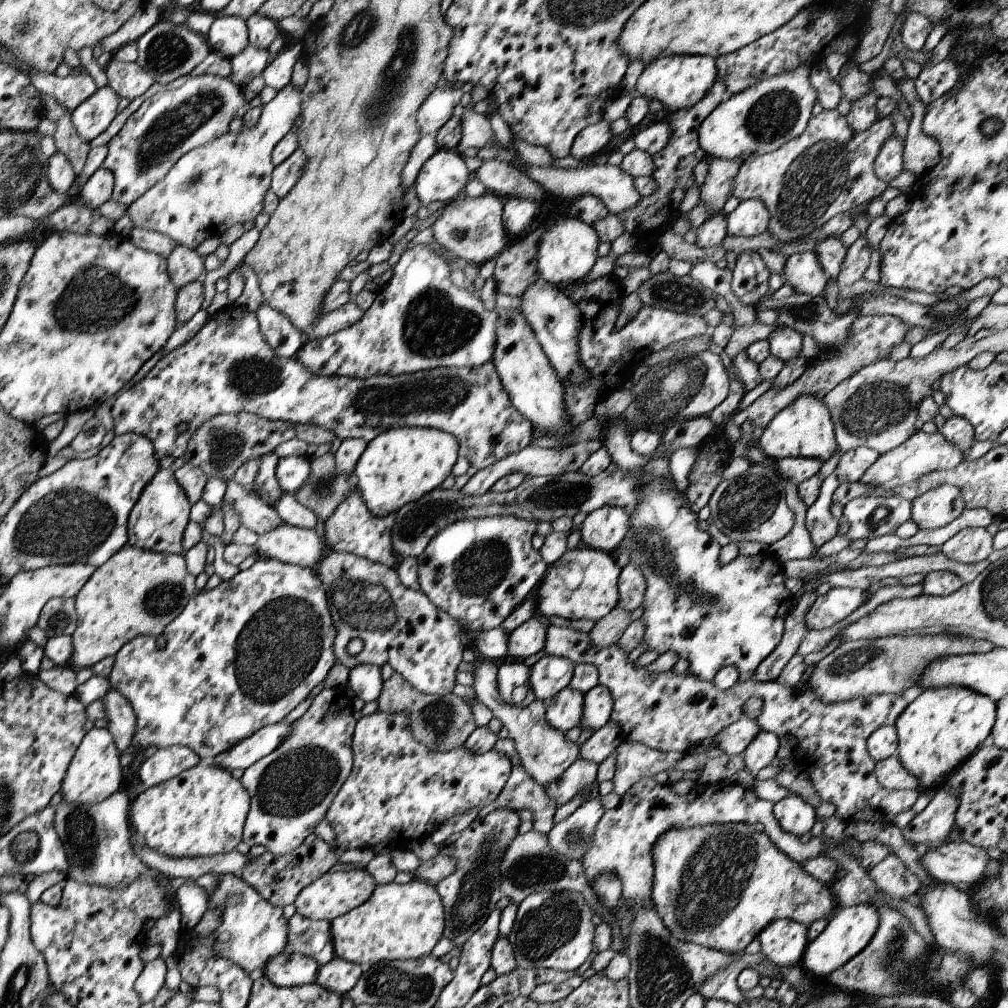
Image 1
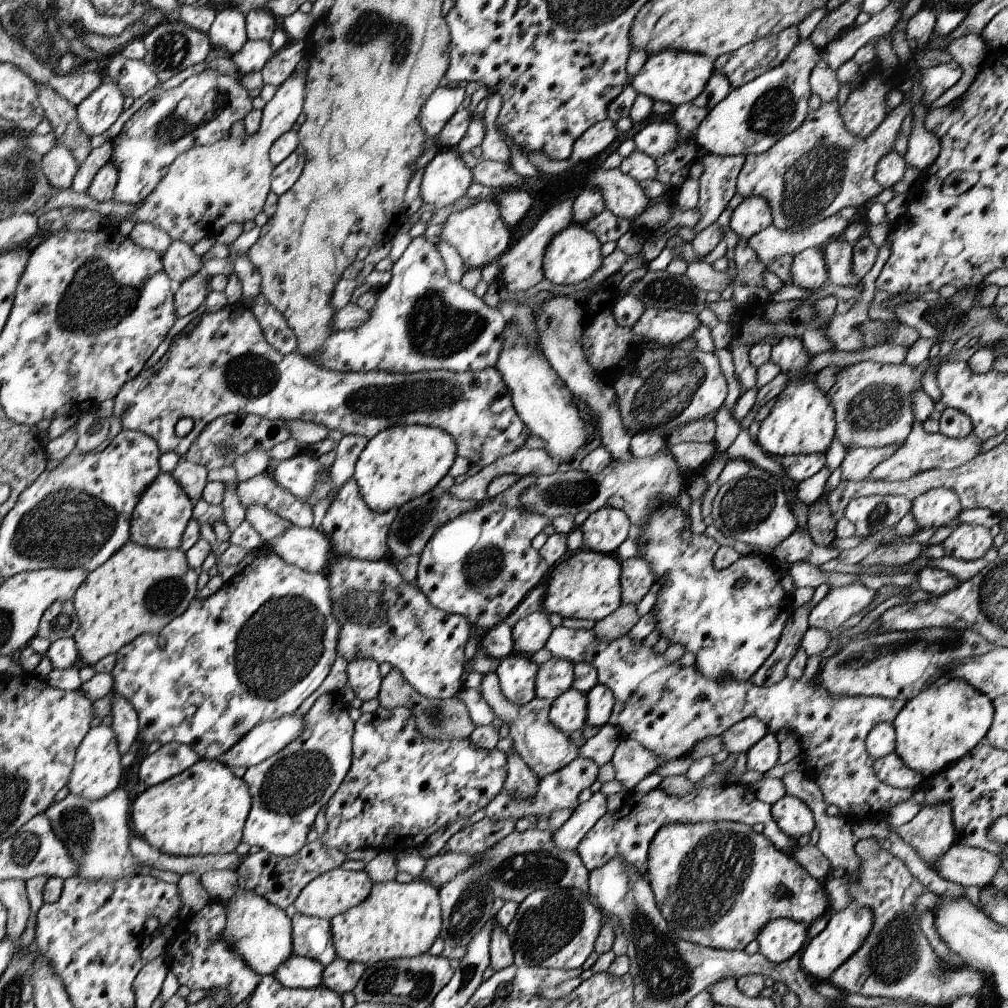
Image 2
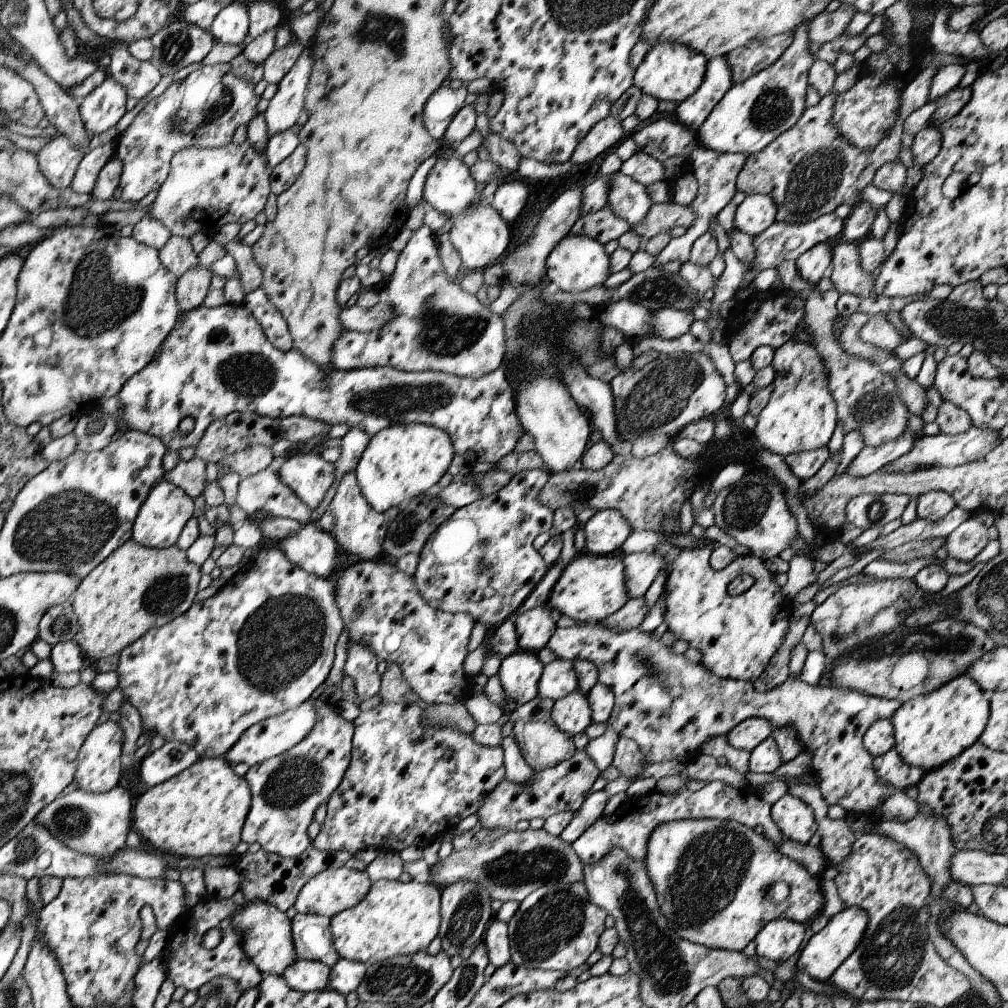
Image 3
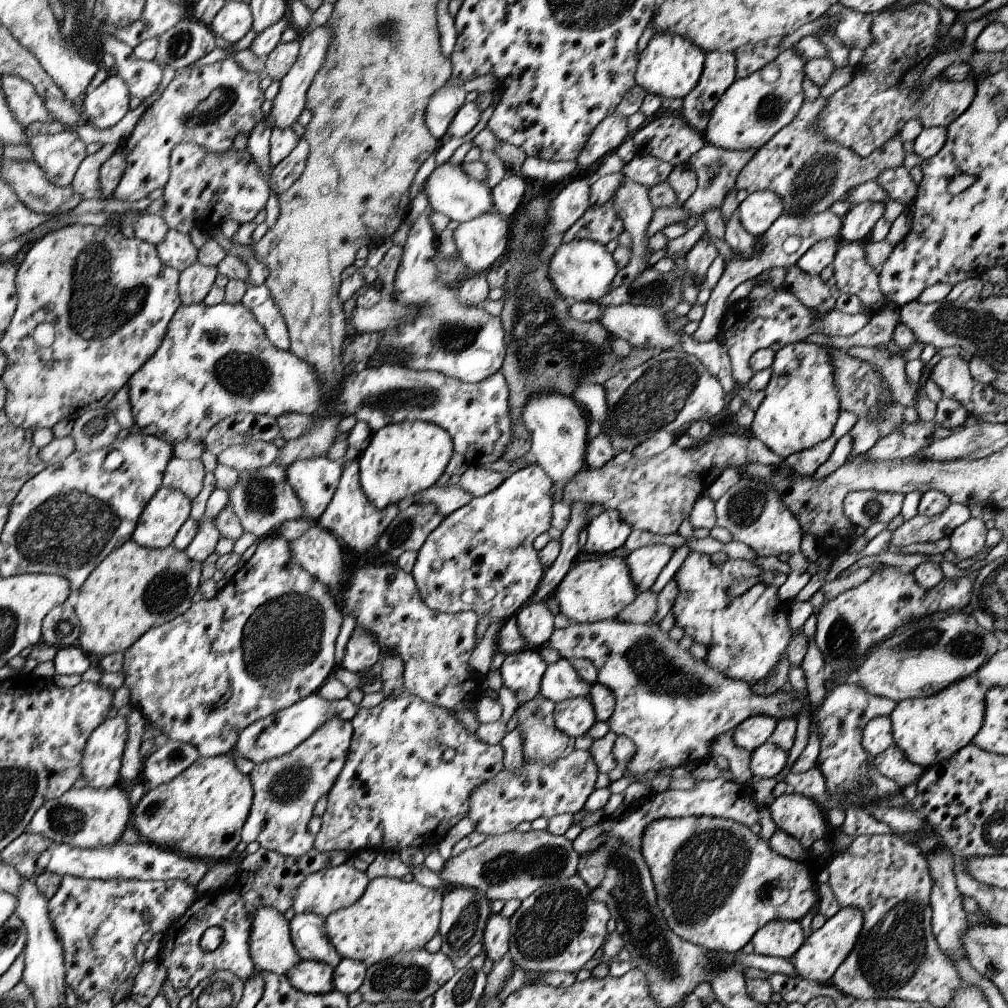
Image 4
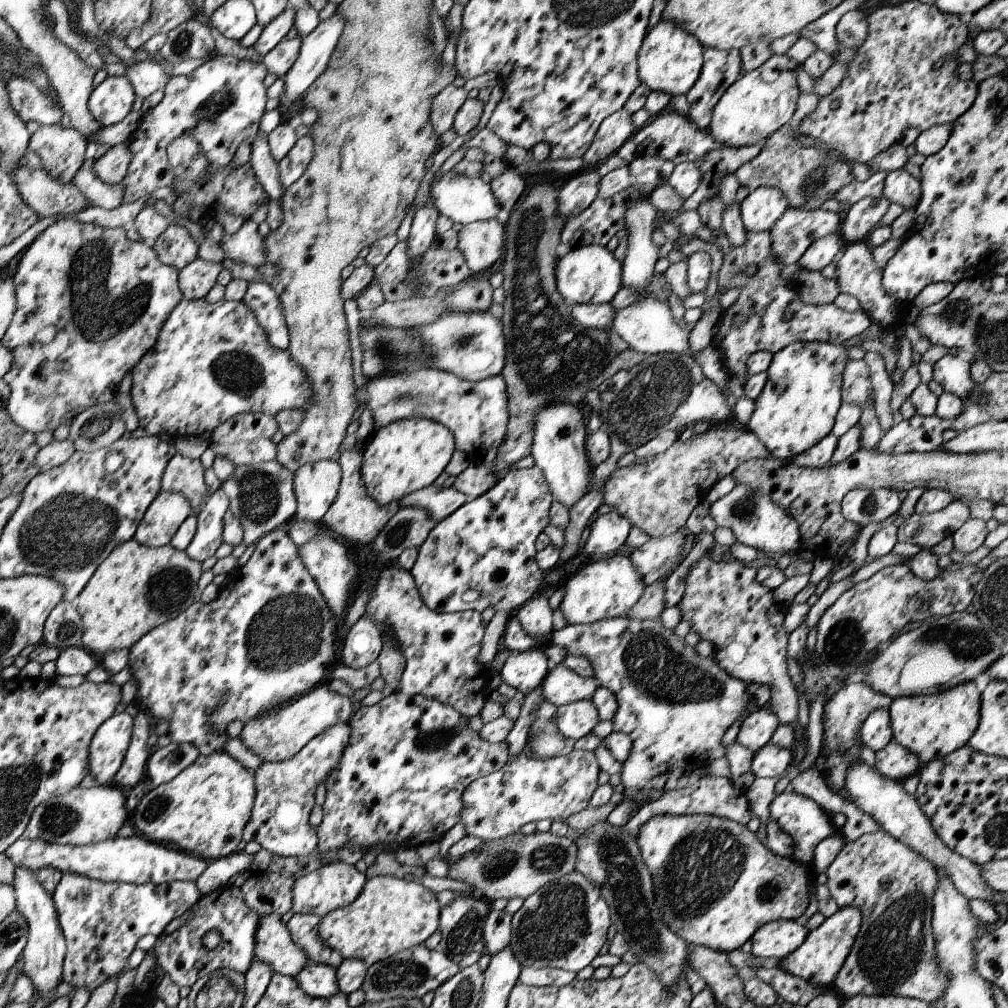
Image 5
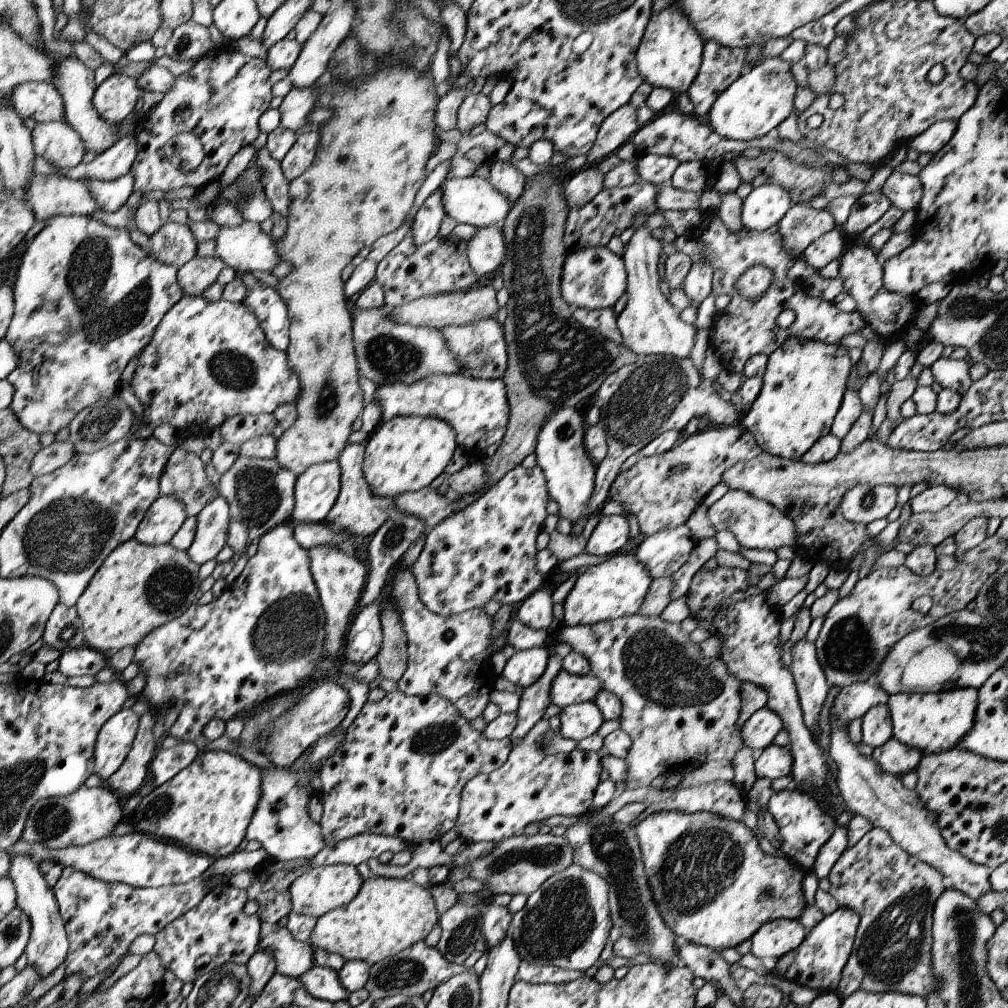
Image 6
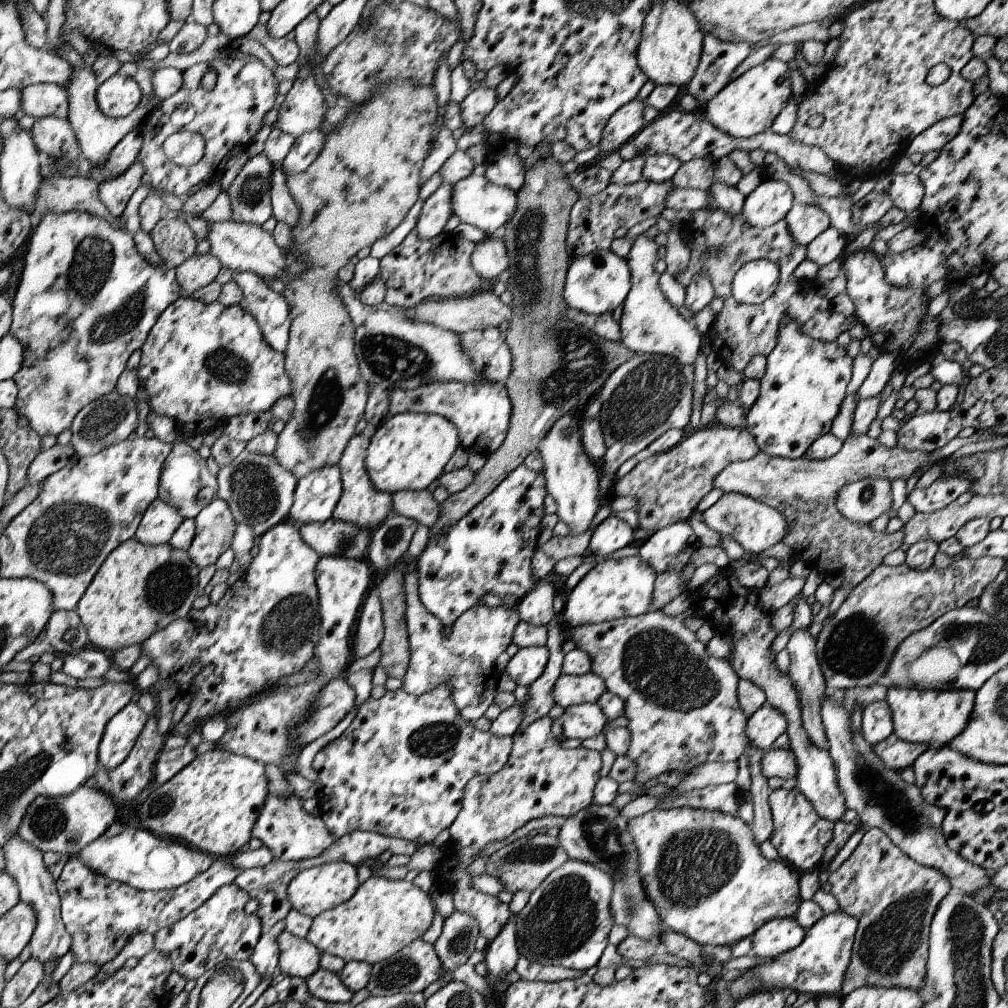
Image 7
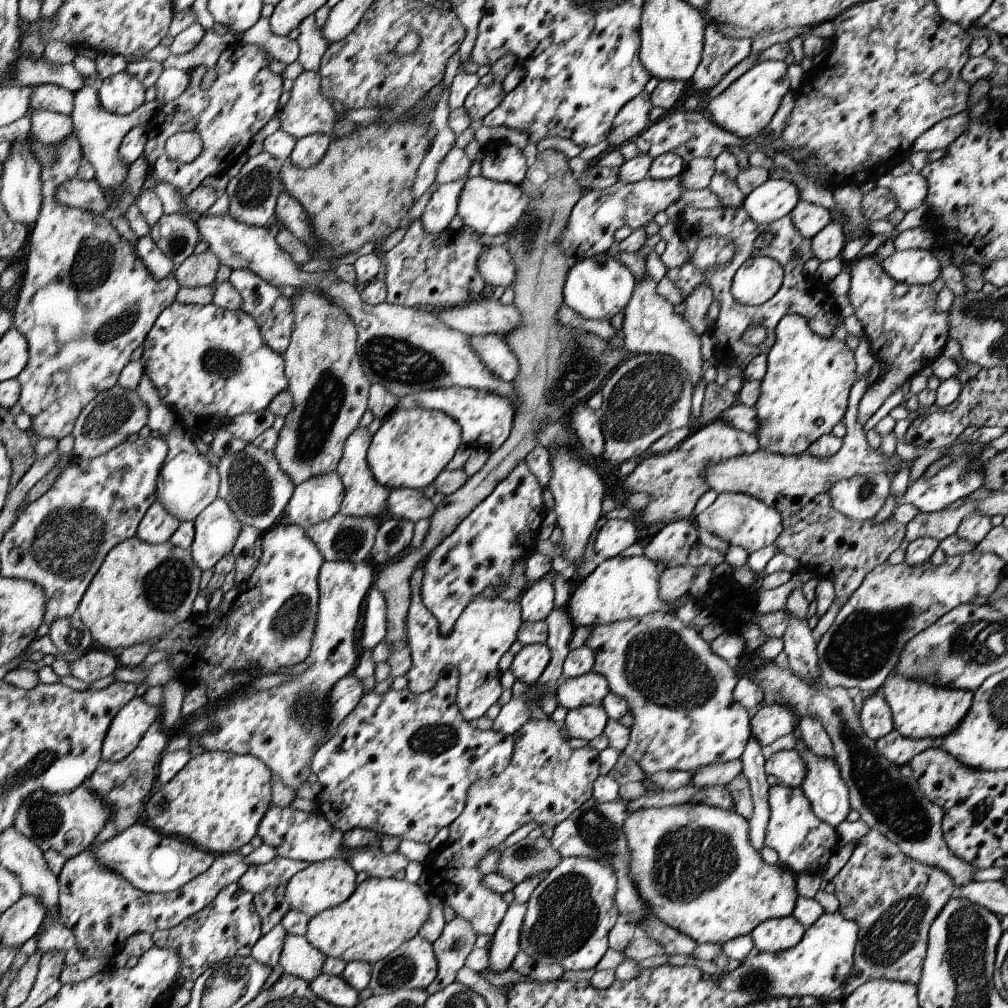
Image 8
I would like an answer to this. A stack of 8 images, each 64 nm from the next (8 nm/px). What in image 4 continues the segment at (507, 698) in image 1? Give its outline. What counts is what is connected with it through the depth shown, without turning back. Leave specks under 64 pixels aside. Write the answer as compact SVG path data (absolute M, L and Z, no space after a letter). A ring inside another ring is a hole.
M524 648L509 655L499 668L503 686L514 692L517 702L521 705L532 700L541 687L547 664L539 650Z

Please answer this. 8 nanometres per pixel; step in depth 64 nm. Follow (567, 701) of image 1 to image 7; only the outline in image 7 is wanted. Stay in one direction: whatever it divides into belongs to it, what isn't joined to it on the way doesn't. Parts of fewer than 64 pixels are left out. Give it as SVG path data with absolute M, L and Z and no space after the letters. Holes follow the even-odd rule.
M582 703L565 708L562 714L562 738L581 741L600 734L608 720L598 703Z

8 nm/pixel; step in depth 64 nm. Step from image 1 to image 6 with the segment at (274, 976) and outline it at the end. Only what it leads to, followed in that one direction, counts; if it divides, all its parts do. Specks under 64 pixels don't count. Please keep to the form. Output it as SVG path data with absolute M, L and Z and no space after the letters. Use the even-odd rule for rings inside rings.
M314 964L313 968L300 976L305 989L314 998L336 1002L348 1000L349 992L341 985L337 971Z

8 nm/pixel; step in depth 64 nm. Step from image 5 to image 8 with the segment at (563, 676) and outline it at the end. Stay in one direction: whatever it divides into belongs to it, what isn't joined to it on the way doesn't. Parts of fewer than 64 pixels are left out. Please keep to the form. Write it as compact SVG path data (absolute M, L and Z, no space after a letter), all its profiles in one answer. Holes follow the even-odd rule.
M594 671L572 678L562 677L555 690L558 704L568 710L600 705L609 692L606 677Z

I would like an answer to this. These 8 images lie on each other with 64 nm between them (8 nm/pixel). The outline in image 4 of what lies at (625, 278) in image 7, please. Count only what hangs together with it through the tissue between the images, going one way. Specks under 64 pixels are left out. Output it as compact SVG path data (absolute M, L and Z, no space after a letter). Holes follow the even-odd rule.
M573 240L562 242L551 256L547 275L563 298L595 302L618 284L613 280L618 271L613 254L606 251L605 245L591 240Z

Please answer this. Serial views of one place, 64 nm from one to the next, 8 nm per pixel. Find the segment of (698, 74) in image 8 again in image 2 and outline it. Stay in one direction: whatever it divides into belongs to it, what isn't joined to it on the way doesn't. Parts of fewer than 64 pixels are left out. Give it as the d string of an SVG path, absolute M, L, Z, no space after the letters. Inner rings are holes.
M714 71L706 88L692 101L679 107L675 107L672 113L674 124L677 126L679 132L679 141L677 142L677 149L672 149L670 152L665 152L658 158L655 158L657 166L658 179L662 184L665 185L664 192L655 199L649 199L646 209L653 207L654 205L668 205L669 207L676 208L677 196L679 195L683 182L690 177L688 175L690 166L699 161L700 158L704 157L706 152L698 148L696 142L696 131L706 115L721 101L726 98L727 94L730 94L732 86L730 86L729 78L726 78L722 73Z

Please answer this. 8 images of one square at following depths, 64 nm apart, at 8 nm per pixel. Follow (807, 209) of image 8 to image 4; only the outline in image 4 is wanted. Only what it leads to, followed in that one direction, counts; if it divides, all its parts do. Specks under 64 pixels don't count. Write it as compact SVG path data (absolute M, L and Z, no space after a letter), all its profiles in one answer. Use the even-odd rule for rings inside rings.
M829 210L807 217L780 215L770 225L770 228L768 228L764 234L761 234L761 242L763 245L757 256L752 256L749 259L735 257L734 251L727 246L725 240L710 237L707 231L704 237L708 237L710 242L717 246L720 256L725 260L725 271L716 286L711 290L709 299L705 304L706 309L704 316L699 322L699 328L691 337L700 342L708 342L716 338L717 332L720 330L724 320L724 313L727 311L728 296L734 292L736 286L740 286L742 282L746 282L746 280L750 280L774 267L784 266L786 268L788 265L796 264L798 259L813 244L821 240L836 238L841 232L842 225L842 218L836 216L836 214Z

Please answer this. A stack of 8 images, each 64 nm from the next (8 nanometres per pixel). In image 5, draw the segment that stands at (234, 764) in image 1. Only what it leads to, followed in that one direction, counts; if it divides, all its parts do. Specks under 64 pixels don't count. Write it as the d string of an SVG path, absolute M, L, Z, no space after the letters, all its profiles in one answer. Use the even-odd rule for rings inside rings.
M319 685L296 700L248 721L238 736L242 744L264 761L283 761L291 759L317 734L337 722L348 723L353 715L353 702L350 697L340 696Z

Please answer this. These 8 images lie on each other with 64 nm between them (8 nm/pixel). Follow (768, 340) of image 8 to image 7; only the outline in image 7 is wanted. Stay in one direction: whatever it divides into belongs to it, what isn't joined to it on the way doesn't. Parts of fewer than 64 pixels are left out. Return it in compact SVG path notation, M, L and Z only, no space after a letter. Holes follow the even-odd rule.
M706 207L704 210L694 211L693 218L679 227L681 238L688 243L691 250L690 266L676 280L685 288L691 278L702 268L710 277L716 297L724 298L724 307L715 315L715 321L707 334L711 351L717 354L724 366L734 366L742 373L753 356L768 356L777 345L779 324L782 316L789 314L799 324L800 330L808 337L824 342L834 342L842 332L849 330L856 316L849 317L834 310L830 299L820 293L819 280L798 280L792 274L802 260L806 259L806 247L799 245L789 234L785 218L765 229L750 226L749 223L739 224L740 215L728 224L722 222L722 212L716 208ZM713 251L713 255L702 259L703 252ZM764 259L779 266L780 281L776 290L759 305L739 303L732 294L732 281L735 274L744 264Z

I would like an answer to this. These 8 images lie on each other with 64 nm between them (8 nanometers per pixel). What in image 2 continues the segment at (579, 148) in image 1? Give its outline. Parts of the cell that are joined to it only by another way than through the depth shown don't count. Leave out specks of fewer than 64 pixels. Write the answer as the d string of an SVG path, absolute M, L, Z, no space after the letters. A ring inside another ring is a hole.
M606 118L585 130L573 144L572 154L569 158L572 165L578 166L584 161L596 157L602 150L606 150L620 134L615 125L615 122Z

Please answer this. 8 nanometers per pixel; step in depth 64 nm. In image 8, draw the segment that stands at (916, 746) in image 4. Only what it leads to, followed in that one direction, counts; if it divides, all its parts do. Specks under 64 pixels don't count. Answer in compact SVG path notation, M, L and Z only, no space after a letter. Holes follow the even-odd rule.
M895 675L882 690L892 711L894 730L911 739L932 738L936 743L959 725L973 701L973 691L937 687L924 678L907 679L902 675Z

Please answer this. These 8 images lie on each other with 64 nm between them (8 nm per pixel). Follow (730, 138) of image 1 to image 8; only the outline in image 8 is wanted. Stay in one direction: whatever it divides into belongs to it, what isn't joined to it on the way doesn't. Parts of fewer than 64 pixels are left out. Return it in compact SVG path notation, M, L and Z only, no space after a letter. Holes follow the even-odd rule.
M762 60L756 63L718 96L704 102L711 114L711 120L721 129L744 139L766 130L772 116L780 108L784 94L791 88L787 68L784 61Z

